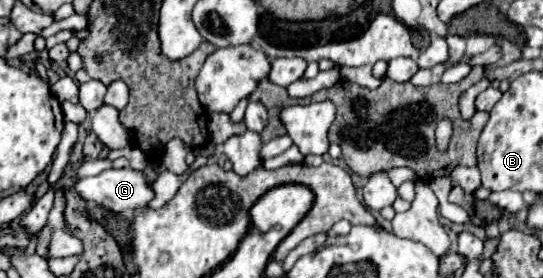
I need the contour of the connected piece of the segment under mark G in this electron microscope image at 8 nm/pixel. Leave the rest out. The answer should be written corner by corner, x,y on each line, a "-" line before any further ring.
108,169
96,177
84,177
76,183
76,191
90,203
98,203
110,211
142,211
152,199
152,181
144,171

